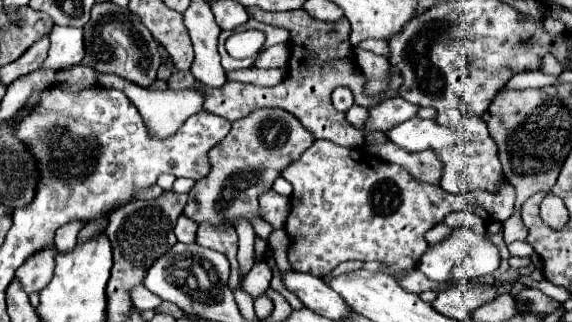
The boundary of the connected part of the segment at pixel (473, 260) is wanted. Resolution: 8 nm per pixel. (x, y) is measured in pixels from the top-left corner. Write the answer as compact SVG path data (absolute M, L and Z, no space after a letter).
M461 226L451 232L445 240L435 246L429 246L421 256L417 270L421 270L433 282L459 282L459 280L475 280L479 276L491 274L499 268L499 252L495 244L481 234L475 234L471 226Z

